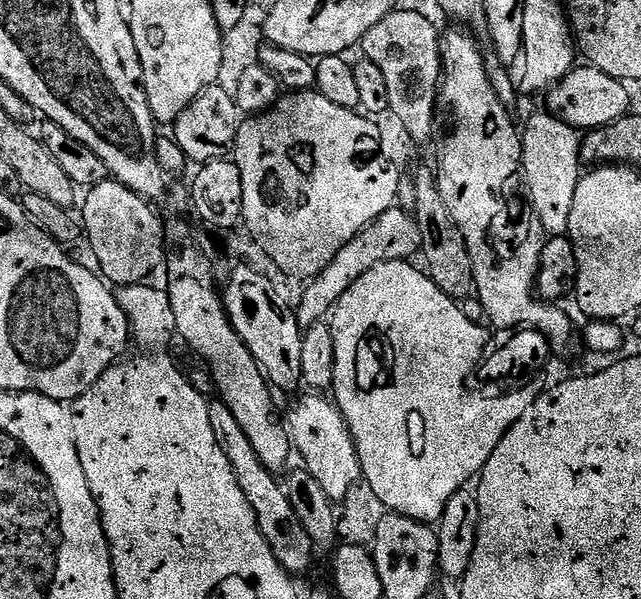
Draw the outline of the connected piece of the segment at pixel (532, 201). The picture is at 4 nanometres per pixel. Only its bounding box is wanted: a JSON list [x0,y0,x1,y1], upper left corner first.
[522,110,582,237]

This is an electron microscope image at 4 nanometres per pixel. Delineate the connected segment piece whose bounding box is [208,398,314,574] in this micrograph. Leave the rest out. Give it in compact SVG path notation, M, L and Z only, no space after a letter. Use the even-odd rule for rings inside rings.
M216 398L209 403L208 409L214 438L218 438L222 446L222 454L230 458L230 466L234 470L238 486L241 487L246 500L250 502L251 509L254 510L255 518L258 520L259 529L262 530L263 537L274 551L275 558L290 574L306 571L314 555L312 540L298 521L298 516L294 514L293 507L286 498L283 485L258 458L254 446L250 445L250 440L243 433L242 426L236 421L234 414L230 414L230 406L226 406L223 400Z

